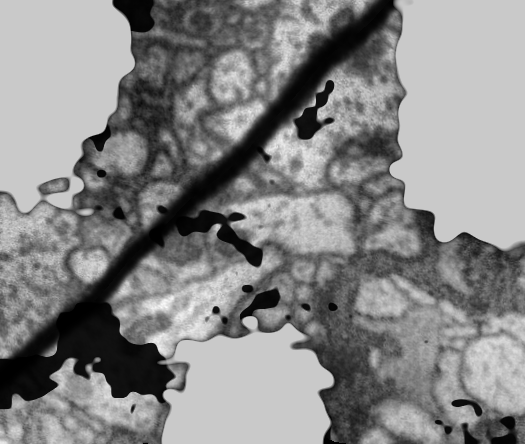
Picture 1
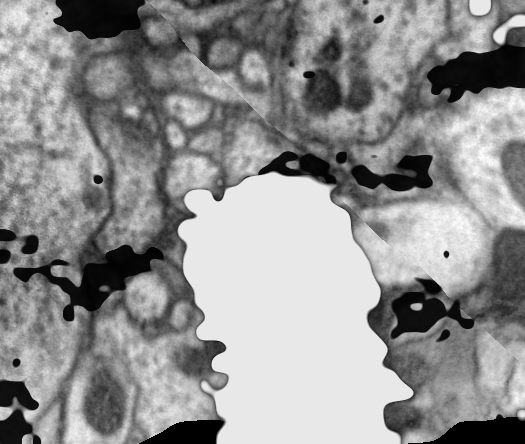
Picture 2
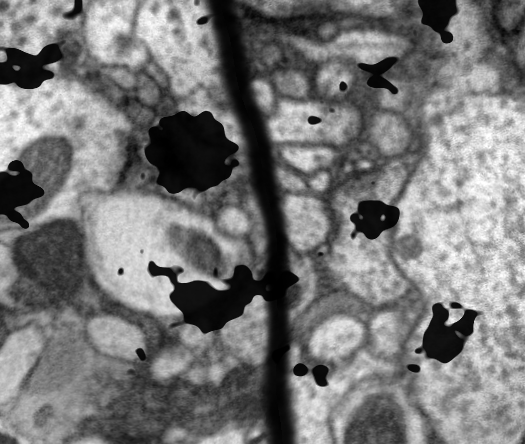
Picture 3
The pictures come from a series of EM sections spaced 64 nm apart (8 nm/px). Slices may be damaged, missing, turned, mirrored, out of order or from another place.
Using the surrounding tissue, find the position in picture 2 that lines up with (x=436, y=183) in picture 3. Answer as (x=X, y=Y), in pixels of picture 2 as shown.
(x=61, y=128)

